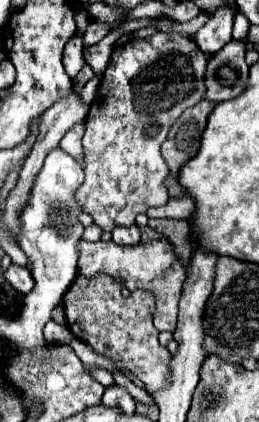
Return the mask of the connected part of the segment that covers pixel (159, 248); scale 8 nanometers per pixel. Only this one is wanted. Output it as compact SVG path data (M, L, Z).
M153 239L137 245L117 245L113 241L81 241L79 243L79 273L85 277L95 277L105 273L117 281L123 281L123 287L129 291L145 289L155 295L155 313L153 323L157 331L175 331L177 321L177 303L181 297L181 287L185 281L185 265L175 253L175 247L169 239Z

